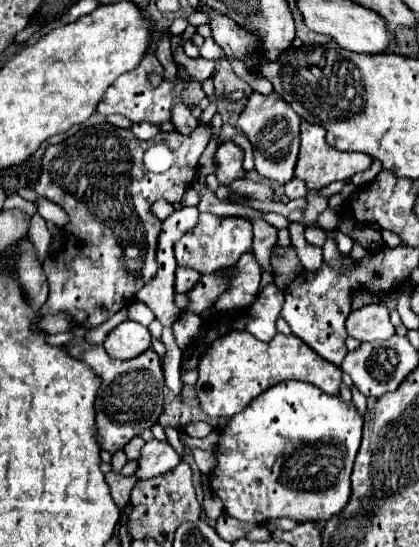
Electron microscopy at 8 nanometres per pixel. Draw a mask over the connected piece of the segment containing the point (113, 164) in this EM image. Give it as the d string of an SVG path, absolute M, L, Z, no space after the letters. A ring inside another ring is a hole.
M109 122L81 128L77 130L77 142L87 144L49 144L43 154L43 170L39 172L37 180L33 180L29 186L37 192L37 196L47 198L61 206L69 222L63 226L65 240L65 254L53 254L47 256L43 262L47 280L49 280L49 298L41 308L41 314L59 314L69 312L73 320L79 326L95 328L101 322L109 320L115 312L119 312L123 306L133 302L135 292L143 288L151 276L157 272L157 242L161 234L161 222L151 212L151 204L159 198L165 198L167 202L179 202L183 198L183 192L197 176L197 162L201 152L205 150L207 142L211 138L211 126L197 126L189 136L183 136L181 132L159 132L151 140L139 140L133 136L131 130L117 128ZM165 142L171 146L171 150L177 152L177 162L171 170L163 174L153 174L143 164L143 152L157 144Z

